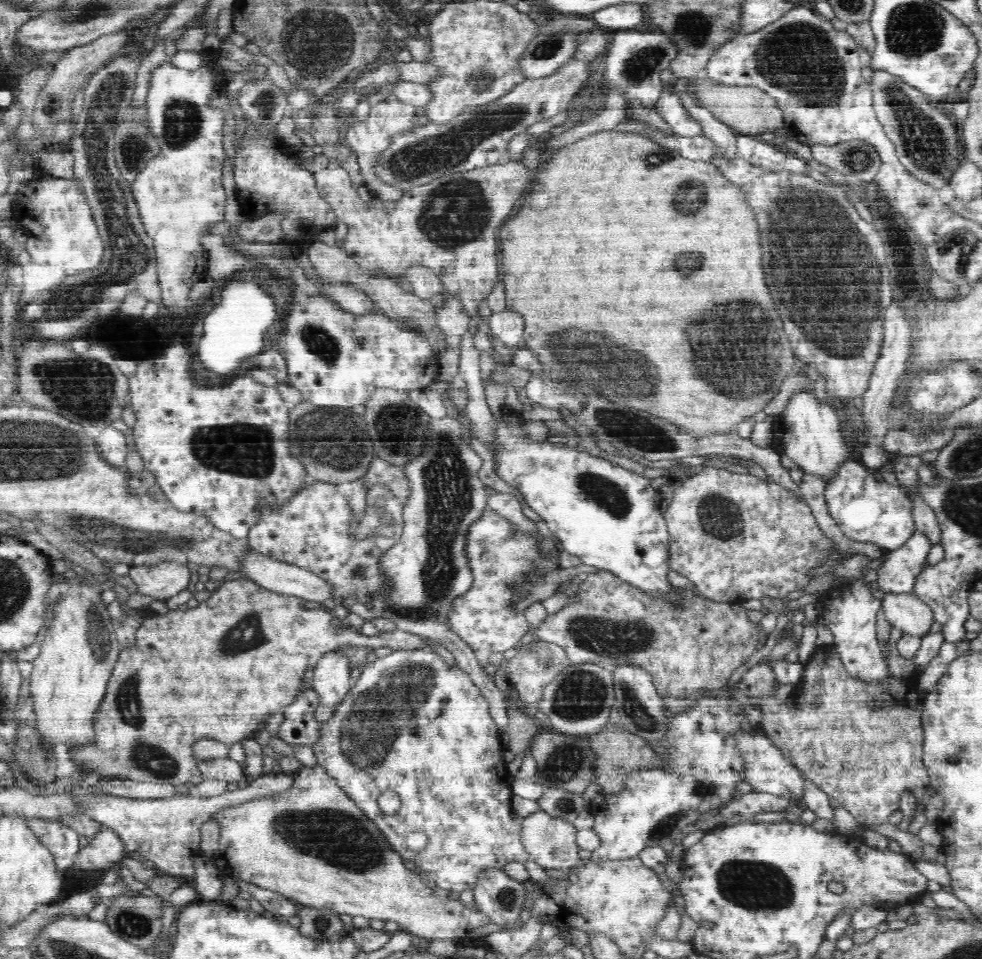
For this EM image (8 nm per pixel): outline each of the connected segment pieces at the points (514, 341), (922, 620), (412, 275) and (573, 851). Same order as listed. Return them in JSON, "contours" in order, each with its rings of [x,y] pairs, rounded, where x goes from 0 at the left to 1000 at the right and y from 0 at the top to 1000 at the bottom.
{"contours":[[[[513,322],[510,325],[501,326],[497,334],[502,353],[511,359],[522,362],[534,355],[535,340],[531,327]]],[[[901,618],[895,619],[895,623],[898,640],[901,641],[908,654],[919,656],[922,661],[939,664],[945,661],[949,651],[953,651],[951,638],[932,618]]],[[[422,277],[411,286],[418,294],[418,304],[430,313],[440,313],[447,316],[452,309],[452,297],[447,288],[440,282],[430,277]]],[[[547,846],[545,849],[533,853],[531,859],[531,878],[535,888],[553,906],[577,907],[592,897],[592,885],[588,882],[588,864],[584,859],[572,854],[563,853],[556,847]]]]}

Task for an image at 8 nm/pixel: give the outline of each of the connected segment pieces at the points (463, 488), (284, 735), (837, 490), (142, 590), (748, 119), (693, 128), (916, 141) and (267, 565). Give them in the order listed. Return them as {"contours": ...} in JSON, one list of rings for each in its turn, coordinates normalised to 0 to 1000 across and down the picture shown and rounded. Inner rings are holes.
{"contours":[[[[453,435],[440,437],[436,443],[433,468],[426,478],[418,480],[411,486],[411,493],[422,503],[422,519],[415,519],[411,534],[406,536],[408,547],[404,566],[384,582],[384,592],[390,601],[388,614],[377,620],[375,625],[375,644],[393,644],[403,650],[405,656],[446,668],[455,676],[464,688],[466,697],[475,700],[491,725],[498,732],[499,748],[506,754],[509,764],[515,763],[518,758],[516,733],[518,729],[507,718],[503,707],[499,706],[488,693],[483,679],[467,664],[464,663],[453,649],[454,640],[460,636],[460,628],[482,611],[482,597],[479,593],[475,565],[477,555],[489,542],[496,528],[496,517],[493,506],[487,496],[492,485],[491,478],[470,458],[469,441],[464,436]]],[[[308,711],[302,727],[287,740],[289,753],[283,758],[282,769],[295,778],[319,779],[328,759],[328,755],[320,748],[325,734],[318,711],[315,716]]],[[[857,482],[851,494],[841,499],[839,516],[845,538],[868,563],[888,565],[900,575],[907,575],[919,569],[933,555],[929,533],[931,517],[921,517],[914,507],[892,503],[889,492],[876,482]]],[[[165,585],[151,590],[133,590],[131,601],[138,609],[141,619],[165,627],[189,615],[193,607],[190,589],[183,589],[177,585]]],[[[716,78],[710,80],[708,88],[703,90],[708,93],[708,100],[713,111],[719,112],[722,116],[735,124],[735,126],[751,140],[770,141],[782,137],[792,138],[799,131],[798,118],[791,106],[779,95],[770,91],[746,90],[740,91],[728,87]]],[[[676,94],[666,112],[668,117],[684,132],[686,140],[696,143],[715,141],[714,129],[698,114],[690,99]]],[[[889,73],[883,80],[890,97],[890,115],[900,139],[911,150],[916,170],[929,185],[957,197],[965,192],[969,179],[978,173],[978,144],[974,142],[970,125],[945,108],[945,100],[927,90],[916,80],[899,73]]],[[[255,574],[244,585],[246,601],[271,615],[325,629],[337,624],[337,611],[311,592],[265,579],[259,574]]]]}

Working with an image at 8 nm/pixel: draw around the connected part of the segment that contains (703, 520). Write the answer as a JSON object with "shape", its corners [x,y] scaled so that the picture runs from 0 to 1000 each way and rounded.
{"shape":[[[717,488],[715,492],[702,498],[701,502],[695,503],[692,509],[687,512],[686,519],[683,519],[680,530],[675,535],[675,539],[678,541],[677,545],[681,555],[682,576],[679,584],[682,587],[683,594],[699,601],[701,605],[707,607],[711,612],[713,619],[731,629],[756,631],[757,628],[764,626],[764,624],[770,624],[773,627],[778,626],[778,624],[795,625],[804,619],[804,617],[809,617],[809,615],[818,614],[826,604],[822,600],[823,595],[826,592],[837,590],[844,576],[851,568],[849,564],[839,558],[835,550],[833,550],[825,529],[811,514],[790,505],[784,497],[776,501],[767,495],[747,494],[731,488]]]}

